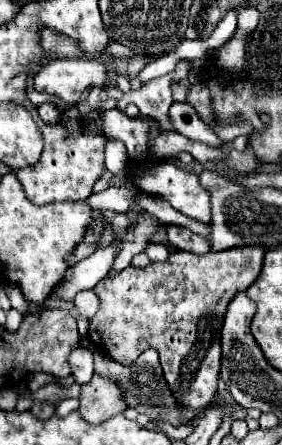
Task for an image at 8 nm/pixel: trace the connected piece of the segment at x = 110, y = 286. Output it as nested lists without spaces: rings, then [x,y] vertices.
[[[233,247],[227,251],[209,251],[203,257],[187,253],[187,251],[173,251],[169,259],[163,263],[149,263],[147,267],[127,267],[115,275],[107,275],[95,285],[95,295],[101,299],[99,311],[89,323],[89,339],[103,347],[115,361],[119,363],[133,363],[145,349],[153,347],[159,351],[163,375],[181,407],[187,407],[185,419],[193,419],[199,411],[203,411],[215,391],[219,381],[219,361],[221,361],[221,325],[227,303],[239,291],[245,291],[261,271],[263,263],[263,247]]]

